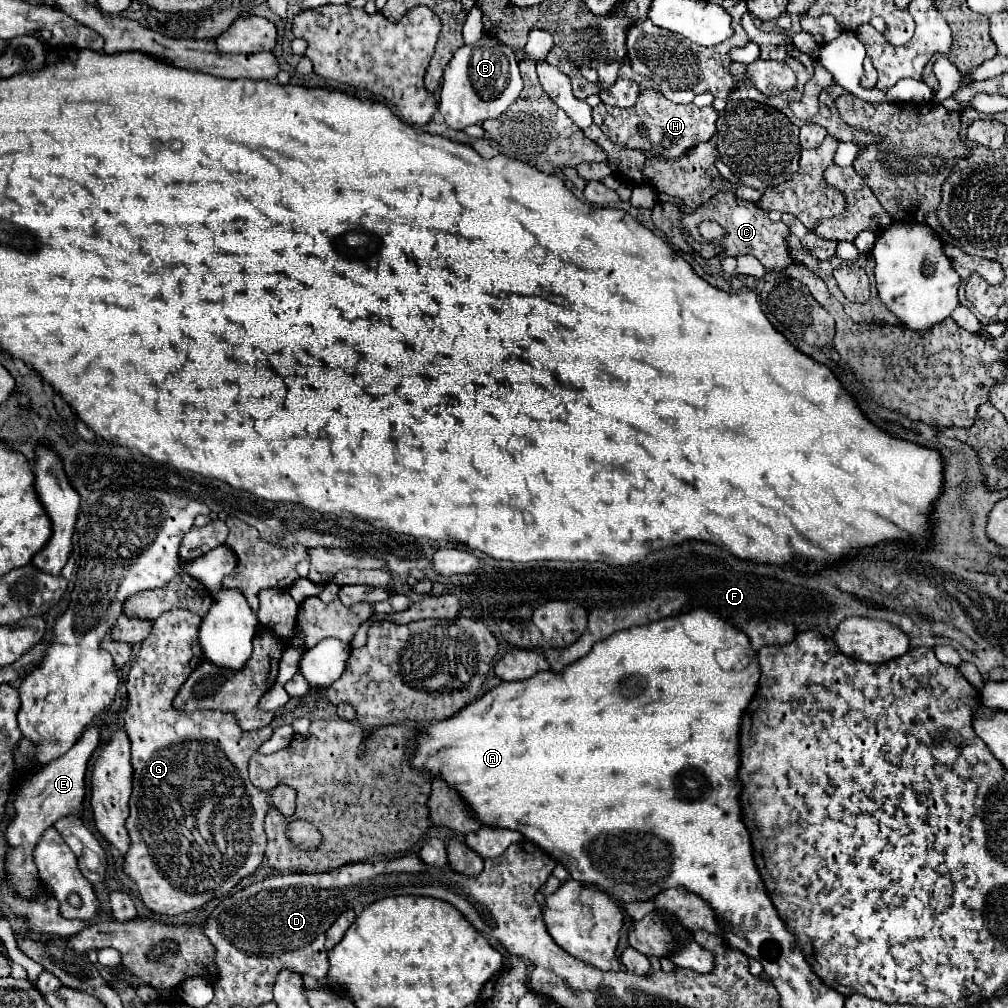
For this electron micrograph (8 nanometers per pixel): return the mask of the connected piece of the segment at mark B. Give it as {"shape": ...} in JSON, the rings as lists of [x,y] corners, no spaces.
{"shape":[[[483,35],[473,45],[463,45],[455,51],[453,59],[445,67],[439,113],[451,129],[465,129],[469,125],[481,125],[485,119],[497,119],[511,103],[517,101],[523,89],[515,53],[491,35]]]}

